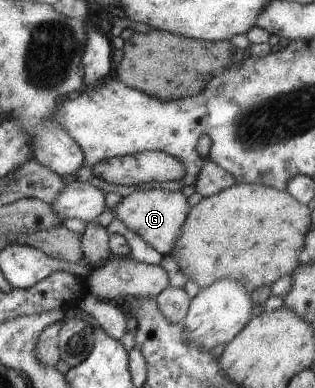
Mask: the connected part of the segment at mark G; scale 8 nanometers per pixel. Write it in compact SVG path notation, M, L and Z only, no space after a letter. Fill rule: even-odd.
M164 189L135 190L112 209L114 218L121 220L133 230L144 242L153 246L163 255L170 255L176 246L176 241L181 231L181 226L187 220L187 214L191 211L188 198L180 191L167 191Z

